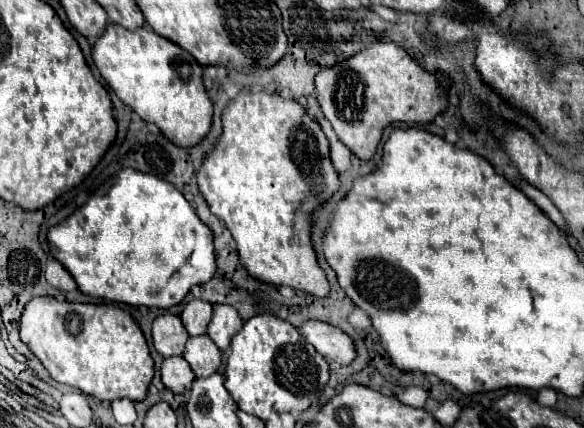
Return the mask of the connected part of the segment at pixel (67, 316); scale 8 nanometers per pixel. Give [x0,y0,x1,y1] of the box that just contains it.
[20,296,154,402]

